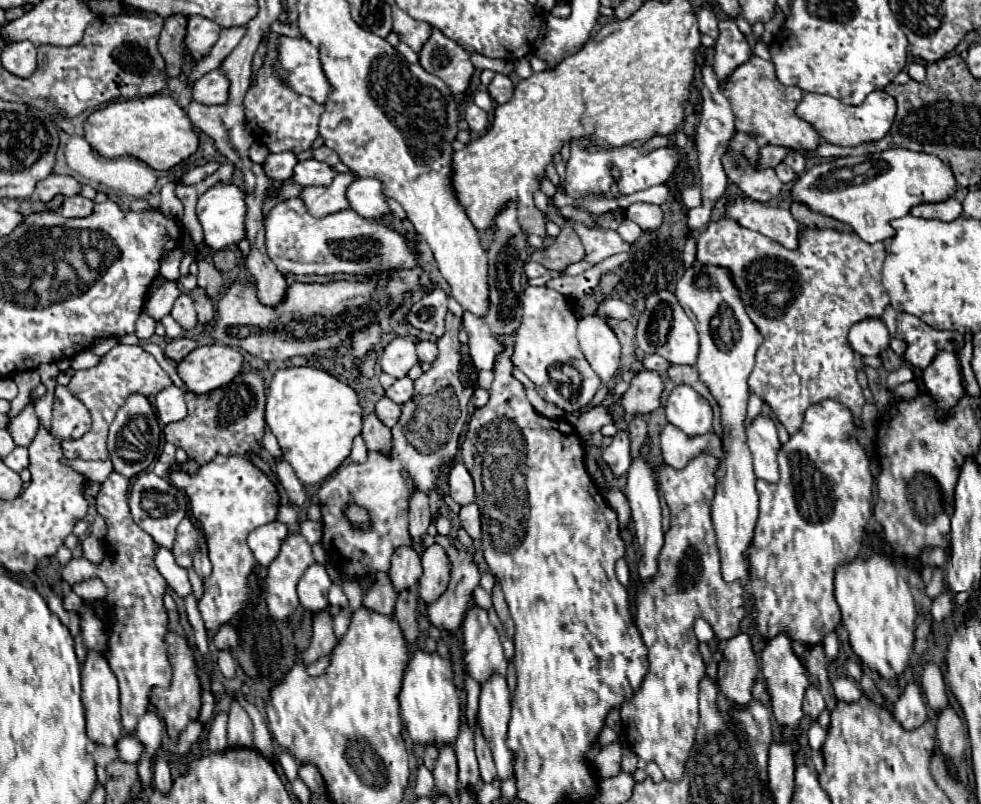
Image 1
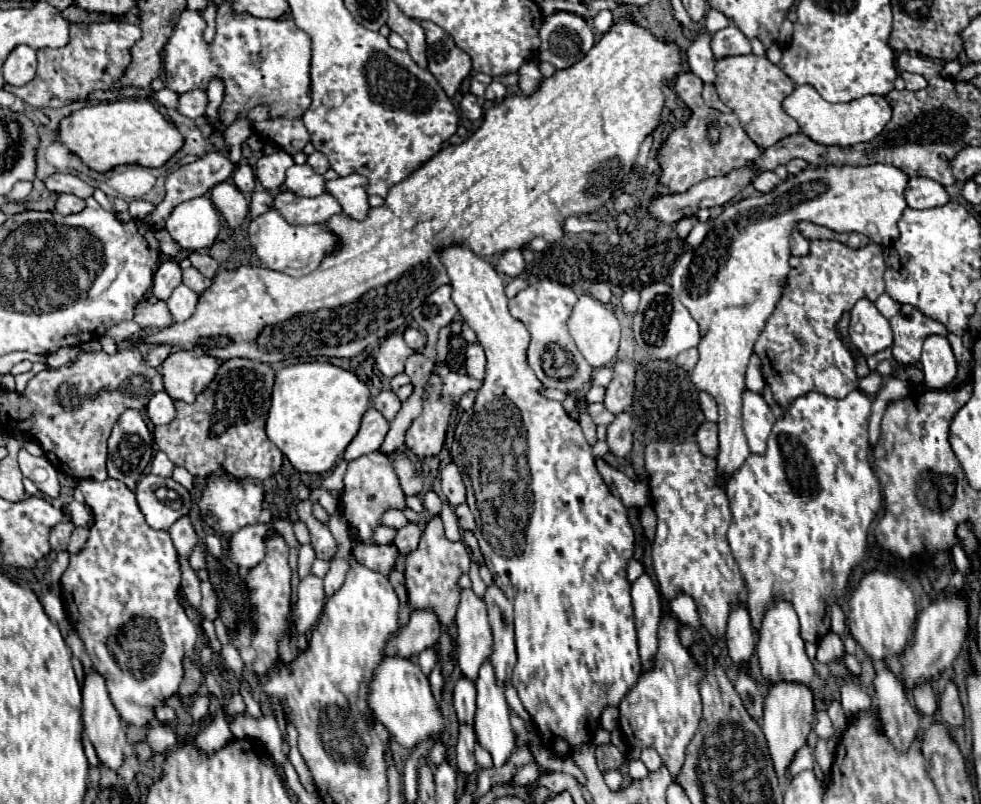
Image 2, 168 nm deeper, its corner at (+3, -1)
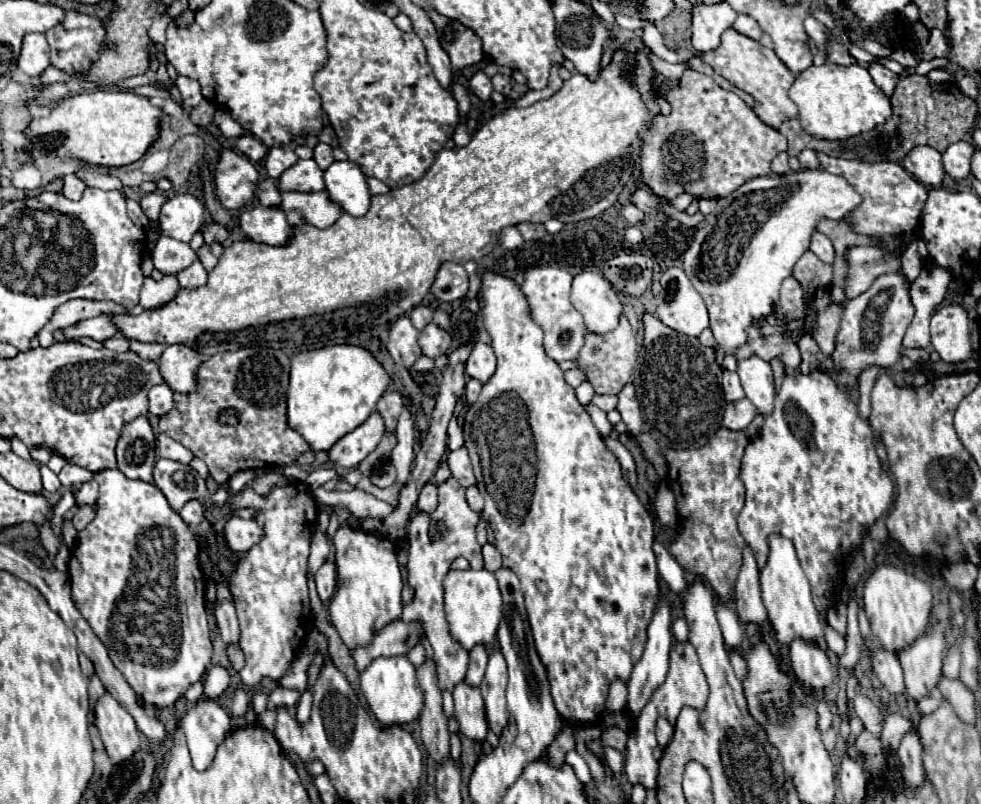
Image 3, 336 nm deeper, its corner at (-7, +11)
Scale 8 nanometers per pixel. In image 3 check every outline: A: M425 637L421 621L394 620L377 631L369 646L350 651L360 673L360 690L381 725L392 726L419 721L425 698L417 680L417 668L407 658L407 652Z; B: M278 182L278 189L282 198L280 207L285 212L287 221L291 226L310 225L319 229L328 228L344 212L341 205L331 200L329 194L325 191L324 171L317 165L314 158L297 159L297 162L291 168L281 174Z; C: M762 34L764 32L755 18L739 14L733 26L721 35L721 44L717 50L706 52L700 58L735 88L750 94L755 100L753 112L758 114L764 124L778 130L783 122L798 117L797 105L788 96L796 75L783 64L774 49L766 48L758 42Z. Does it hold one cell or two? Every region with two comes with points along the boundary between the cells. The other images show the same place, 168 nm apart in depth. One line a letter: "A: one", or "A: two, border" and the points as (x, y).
A: two, border (406, 655), (375, 657), (362, 671)
B: two, border (324, 190), (302, 191), (280, 191)
C: two, border (731, 27), (744, 35), (757, 41)

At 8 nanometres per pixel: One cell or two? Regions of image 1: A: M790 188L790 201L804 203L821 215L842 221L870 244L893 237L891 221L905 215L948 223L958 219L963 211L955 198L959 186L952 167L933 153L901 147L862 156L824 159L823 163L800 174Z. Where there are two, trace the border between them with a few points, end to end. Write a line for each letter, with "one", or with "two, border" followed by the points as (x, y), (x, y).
A: two, border (954, 197), (952, 196), (949, 199), (936, 203), (917, 204), (910, 213)

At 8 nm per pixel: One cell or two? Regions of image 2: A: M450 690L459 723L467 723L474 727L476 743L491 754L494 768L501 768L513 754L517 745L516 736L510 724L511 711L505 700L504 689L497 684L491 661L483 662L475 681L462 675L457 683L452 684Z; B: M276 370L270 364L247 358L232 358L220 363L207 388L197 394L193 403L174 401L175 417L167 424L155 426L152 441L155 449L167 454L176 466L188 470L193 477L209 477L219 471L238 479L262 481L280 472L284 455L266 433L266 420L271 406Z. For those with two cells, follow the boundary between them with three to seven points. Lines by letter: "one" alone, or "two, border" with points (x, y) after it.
A: two, border (474, 681), (475, 710), (472, 724)
B: one

